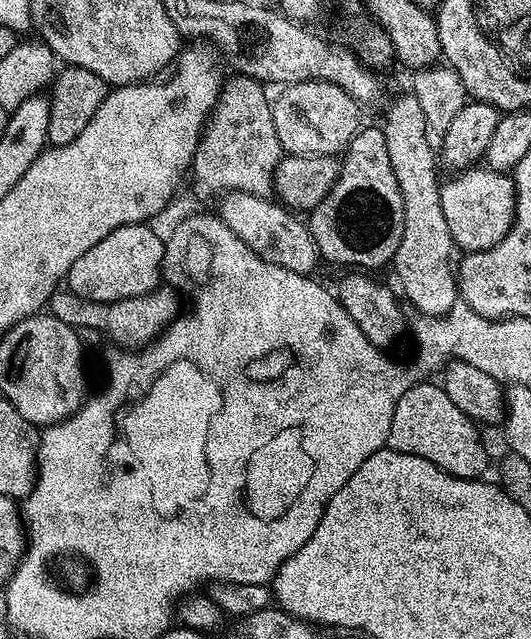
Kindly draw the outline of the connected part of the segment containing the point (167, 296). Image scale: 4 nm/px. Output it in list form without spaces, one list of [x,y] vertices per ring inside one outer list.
[[[158,287],[152,293],[144,293],[138,297],[131,299],[123,299],[122,301],[88,301],[79,295],[70,293],[68,288],[58,288],[57,292],[49,297],[47,306],[48,312],[52,316],[58,317],[63,323],[70,325],[72,329],[79,327],[95,327],[95,331],[99,331],[106,338],[114,337],[116,344],[121,347],[143,347],[147,345],[158,334],[164,333],[166,326],[170,325],[179,315],[177,309],[177,297],[171,290],[166,287]]]

